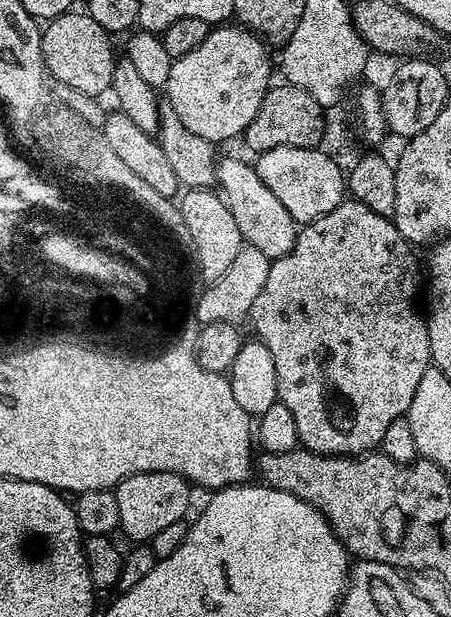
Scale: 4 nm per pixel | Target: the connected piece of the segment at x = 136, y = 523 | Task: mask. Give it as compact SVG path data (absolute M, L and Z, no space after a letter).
M148 471L127 477L115 488L119 505L120 534L134 539L132 541L134 544L148 544L155 537L155 533L160 533L163 529L167 529L167 525L175 525L186 518L184 515L189 511L189 490L191 490L190 484L182 475L166 471Z

